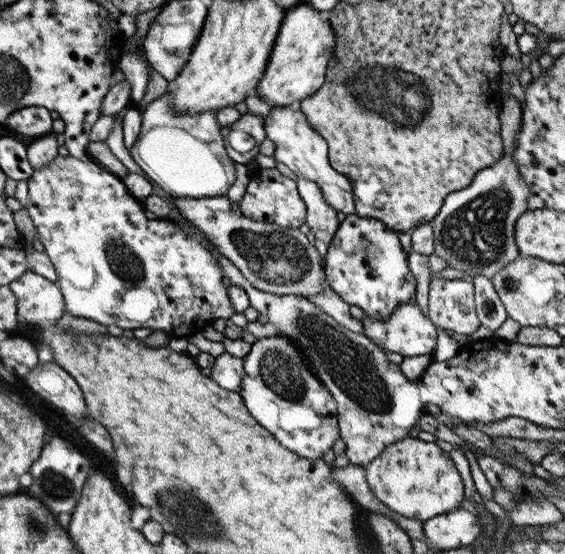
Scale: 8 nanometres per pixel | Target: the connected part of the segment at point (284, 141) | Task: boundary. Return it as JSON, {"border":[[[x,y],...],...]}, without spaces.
{"border":[[[299,101],[288,107],[271,107],[264,118],[266,138],[275,145],[272,156],[283,162],[297,176],[314,182],[319,186],[325,202],[338,212],[346,215],[356,214],[355,194],[347,176],[337,172],[328,159],[327,141],[309,124],[305,113],[299,108]]]}

